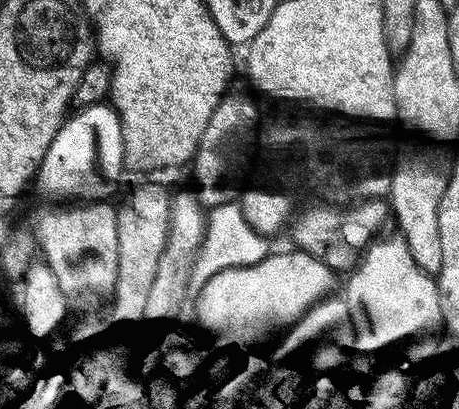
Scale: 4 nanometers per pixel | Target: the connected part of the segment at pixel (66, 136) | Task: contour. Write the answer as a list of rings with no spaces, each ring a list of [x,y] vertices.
[[[108,103],[85,105],[76,112],[54,135],[54,143],[50,143],[50,151],[46,151],[40,164],[38,182],[52,197],[81,197],[79,200],[84,203],[99,202],[112,197],[116,180],[126,169],[122,127],[115,109]]]

